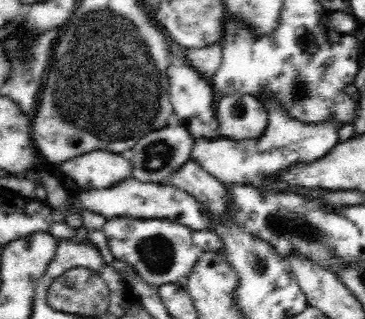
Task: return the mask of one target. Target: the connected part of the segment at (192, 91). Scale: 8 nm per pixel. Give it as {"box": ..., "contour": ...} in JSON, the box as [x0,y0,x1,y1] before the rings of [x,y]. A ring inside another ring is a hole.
{"box":[166,63,220,139],"contour":[[[171,63],[166,65],[167,71],[167,93],[172,103],[174,112],[179,116],[181,123],[189,128],[189,132],[193,134],[194,139],[207,138],[215,139],[220,137],[216,133],[216,124],[214,115],[214,90],[213,85],[205,82],[205,78],[201,76],[197,69],[191,65],[183,65],[183,63]]]}

